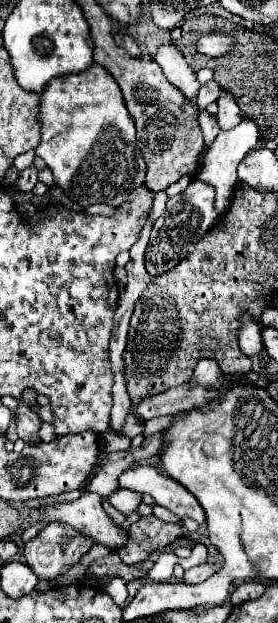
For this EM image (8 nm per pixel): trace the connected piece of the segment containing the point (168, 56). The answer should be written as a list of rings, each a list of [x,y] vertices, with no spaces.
[[[164,44],[160,46],[154,60],[162,66],[166,78],[184,94],[184,98],[190,102],[196,102],[200,84],[196,80],[196,72],[190,68],[184,56],[172,44]]]

